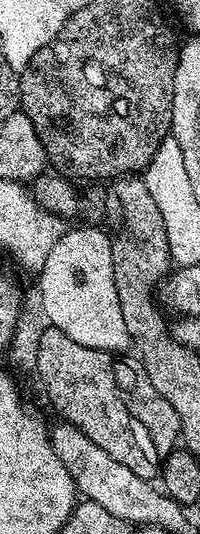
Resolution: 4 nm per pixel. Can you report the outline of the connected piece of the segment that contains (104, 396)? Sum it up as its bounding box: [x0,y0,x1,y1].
[34,327,180,482]

